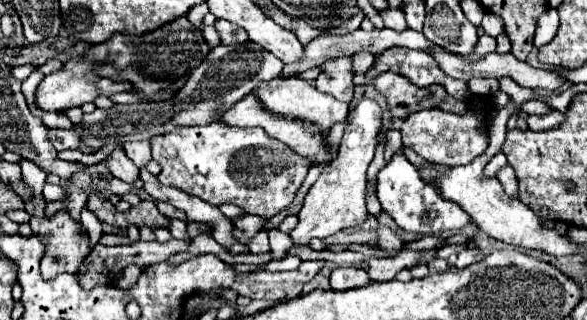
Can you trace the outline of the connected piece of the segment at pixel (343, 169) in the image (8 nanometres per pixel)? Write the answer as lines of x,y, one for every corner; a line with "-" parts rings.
367,95
361,97
361,101
349,111
349,123
345,127
339,155
335,161
329,163
329,167
323,169
319,179
313,183
309,193
305,195
303,207
299,211
299,223
291,231
291,239
295,245
307,245
309,239
319,237
325,239
341,229
355,227
367,219
367,207
365,207
365,173
369,163
373,161
375,147
377,147
377,135
381,131
381,105

